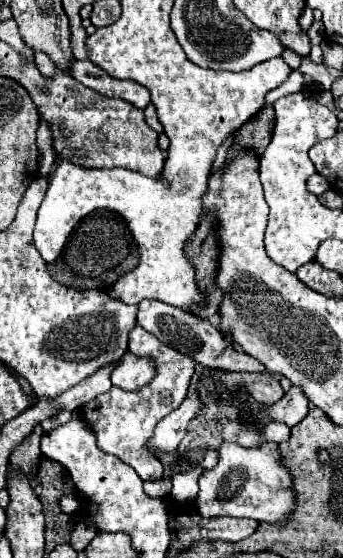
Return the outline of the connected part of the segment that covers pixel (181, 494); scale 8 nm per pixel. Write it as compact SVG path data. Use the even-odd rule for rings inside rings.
M198 463L192 471L186 474L187 482L185 482L185 473L177 473L172 477L171 499L177 503L190 503L197 497L199 487L198 478L203 473L203 468Z

